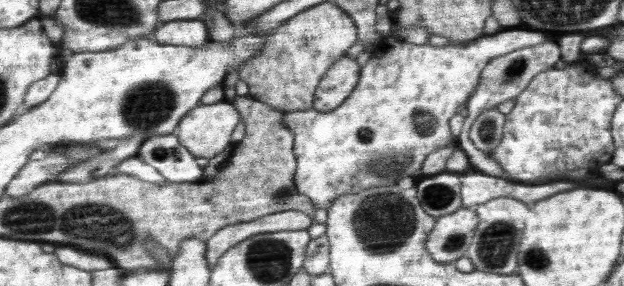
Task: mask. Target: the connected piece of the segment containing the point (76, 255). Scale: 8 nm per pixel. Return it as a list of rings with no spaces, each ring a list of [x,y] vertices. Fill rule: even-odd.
[[[57,246],[53,253],[58,258],[60,264],[74,266],[78,270],[106,270],[114,266],[108,256],[98,255],[96,252],[88,252],[82,250],[82,248],[74,248],[74,246]]]

